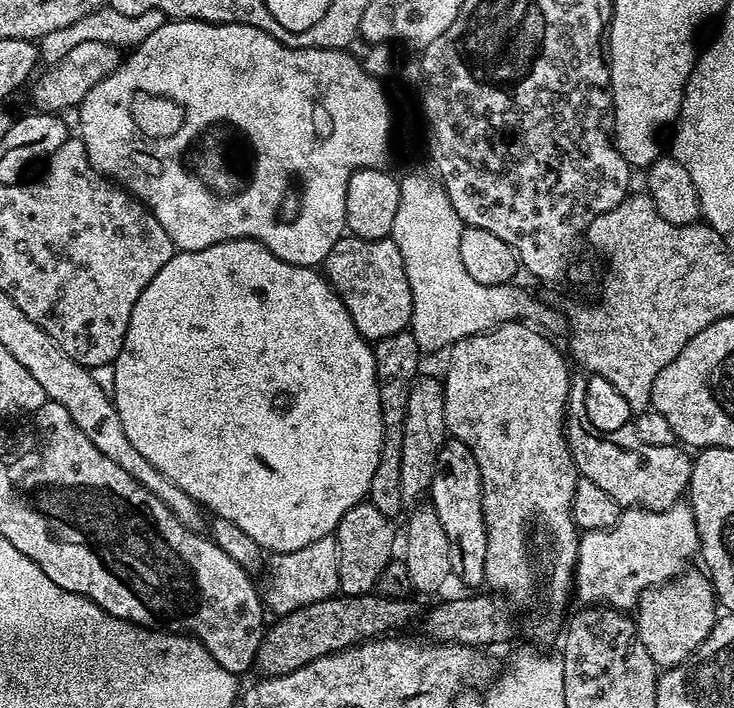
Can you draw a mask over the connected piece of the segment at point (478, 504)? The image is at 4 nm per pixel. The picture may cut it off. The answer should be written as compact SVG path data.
M445 440L438 454L436 474L430 489L430 503L438 514L438 522L442 522L442 530L446 530L446 539L450 541L452 576L469 584L472 587L469 589L479 589L476 587L485 583L484 563L488 546L488 527L482 506L482 474L478 470L478 462L474 462L470 446L460 440Z

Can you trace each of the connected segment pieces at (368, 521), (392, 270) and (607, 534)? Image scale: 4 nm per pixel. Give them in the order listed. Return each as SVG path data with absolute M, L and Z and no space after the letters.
M361 502L346 510L334 533L338 542L338 582L343 595L367 596L375 589L378 574L386 570L394 558L392 551L398 548L398 528L396 532L392 524L395 523L370 502Z
M345 234L341 236L340 243L334 246L332 253L324 260L322 271L327 276L329 284L340 293L342 302L350 310L350 314L365 340L375 342L395 332L405 331L406 326L411 325L412 295L410 286L404 279L402 254L396 252L395 244L366 242L360 236Z
M677 502L661 512L625 508L613 528L580 536L574 577L575 599L580 599L579 603L584 606L635 609L645 594L681 575L689 567L688 559L699 551L700 535L687 503Z

